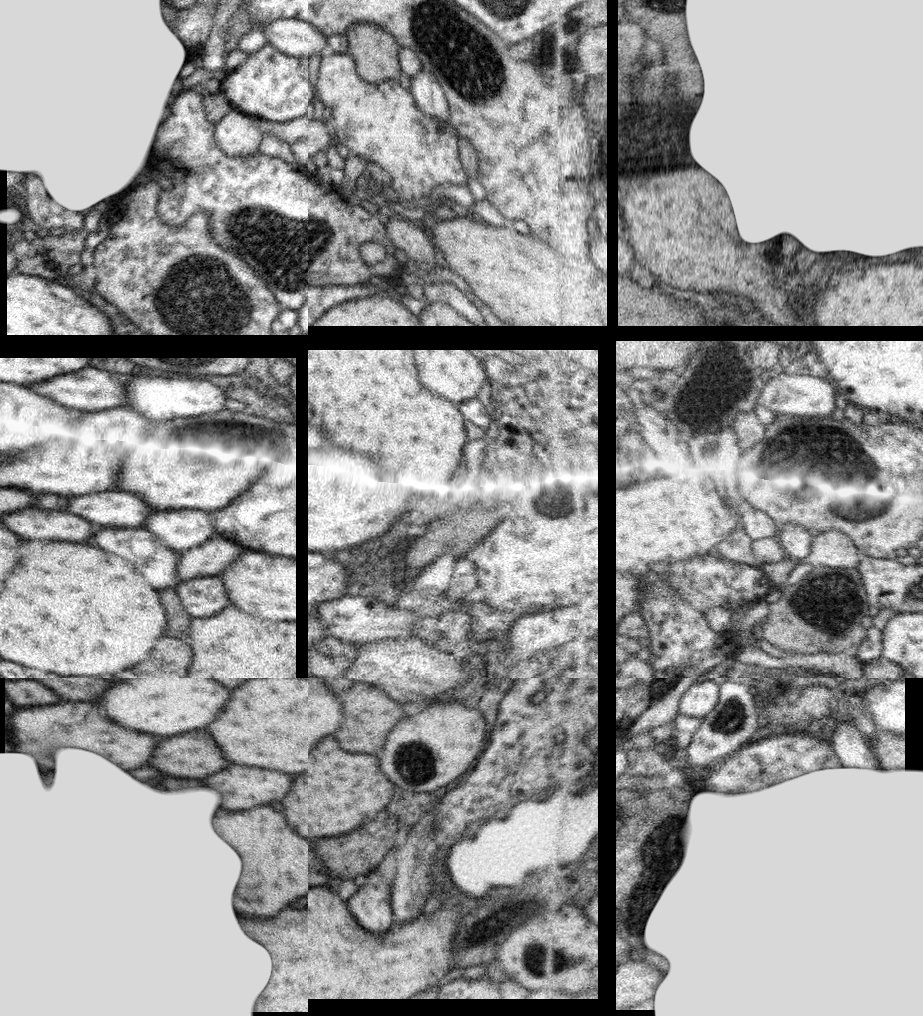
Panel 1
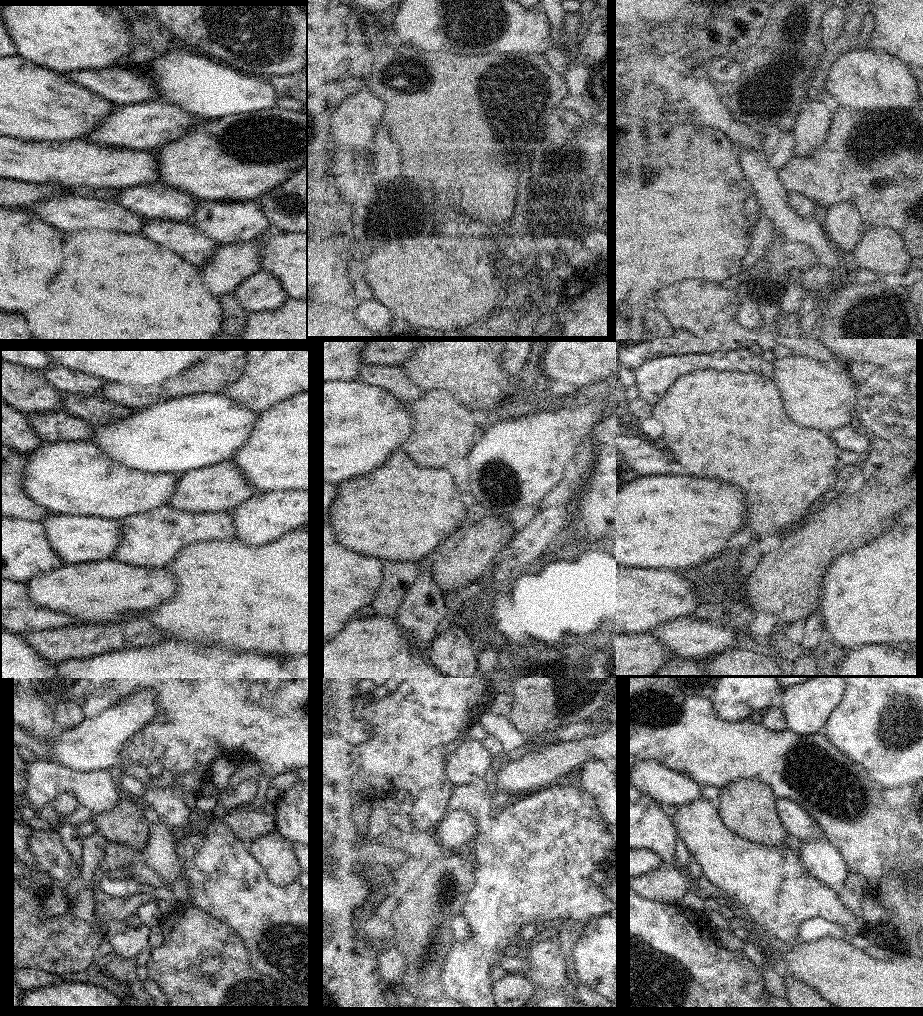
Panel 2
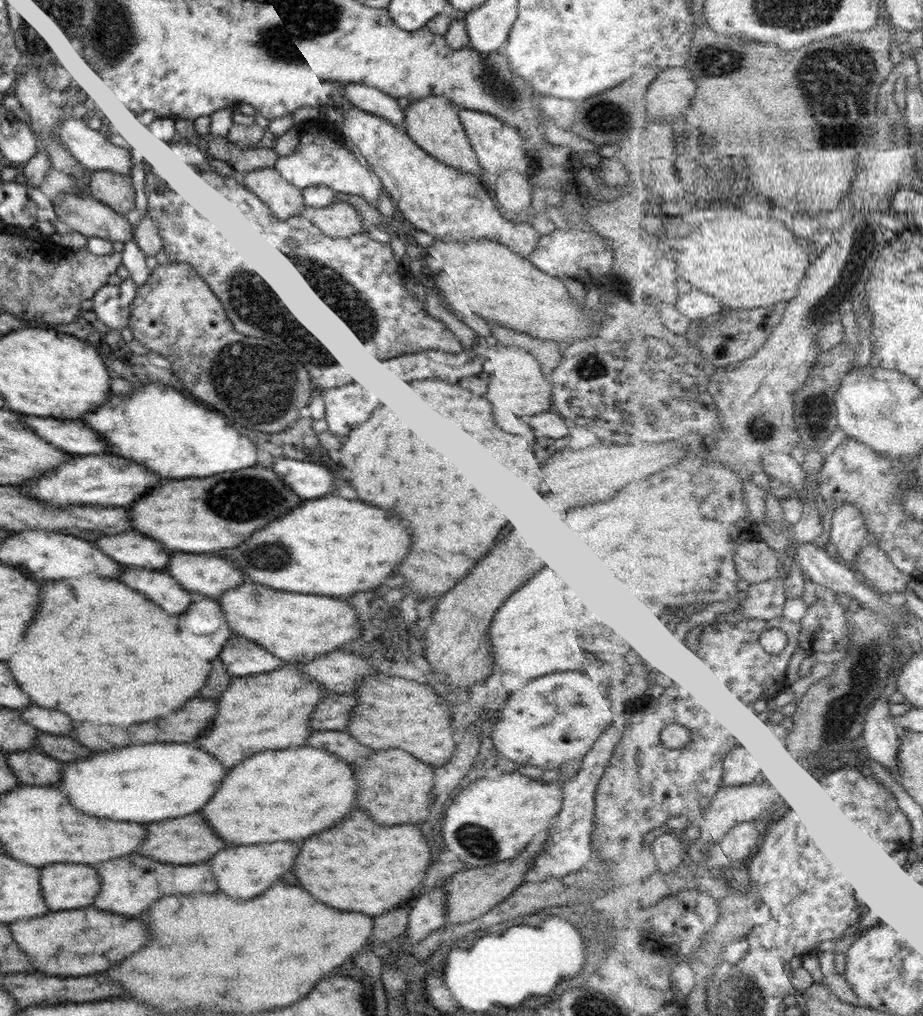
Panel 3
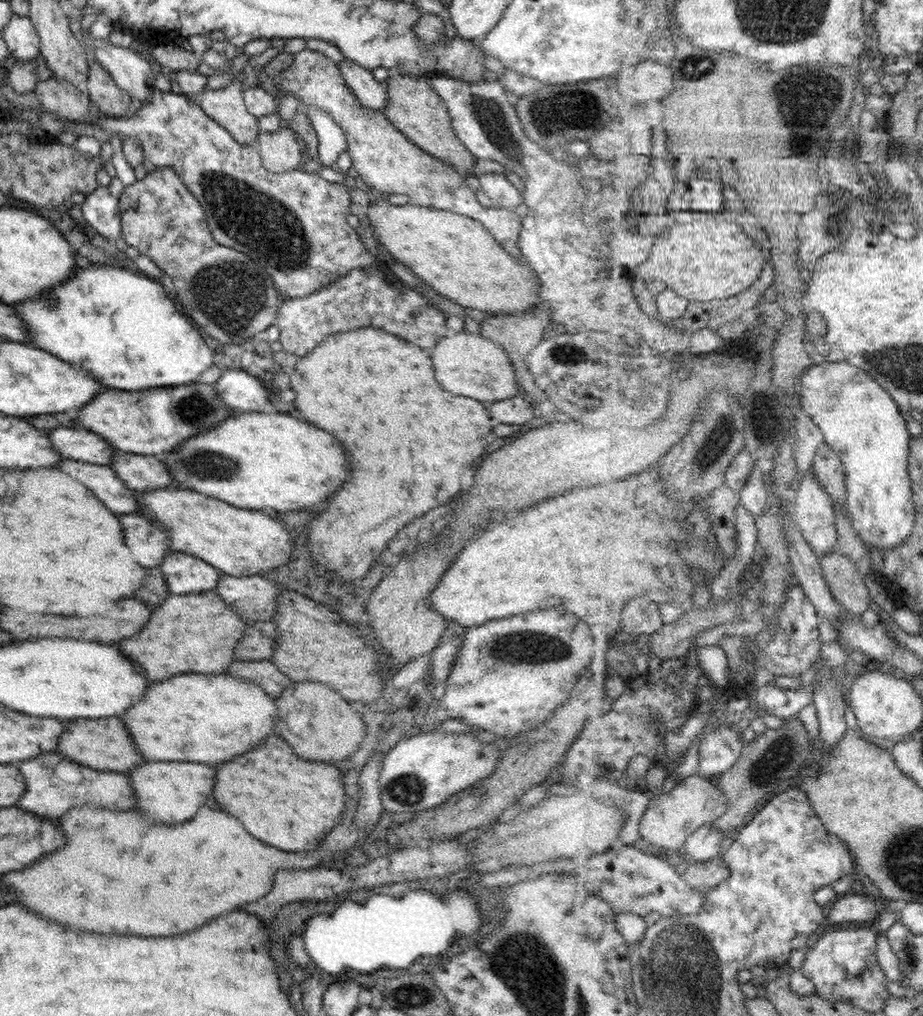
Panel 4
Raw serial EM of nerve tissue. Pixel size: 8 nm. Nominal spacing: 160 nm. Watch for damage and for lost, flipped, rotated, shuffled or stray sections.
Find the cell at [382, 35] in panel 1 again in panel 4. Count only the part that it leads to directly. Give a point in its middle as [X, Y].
[414, 110]

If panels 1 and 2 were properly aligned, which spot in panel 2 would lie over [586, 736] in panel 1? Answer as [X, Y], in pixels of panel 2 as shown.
[356, 805]

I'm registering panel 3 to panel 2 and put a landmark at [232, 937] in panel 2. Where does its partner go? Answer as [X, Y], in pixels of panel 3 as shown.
[216, 291]

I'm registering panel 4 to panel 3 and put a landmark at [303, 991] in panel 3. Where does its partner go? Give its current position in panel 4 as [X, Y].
[228, 917]

